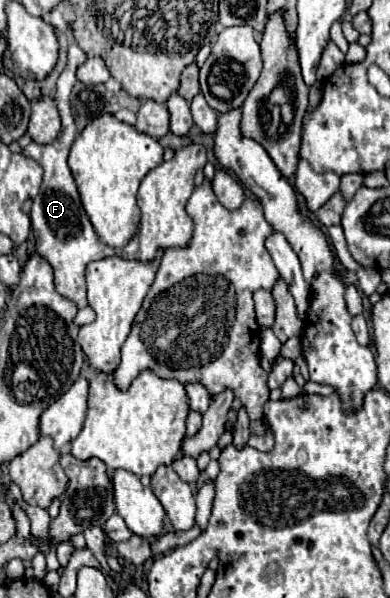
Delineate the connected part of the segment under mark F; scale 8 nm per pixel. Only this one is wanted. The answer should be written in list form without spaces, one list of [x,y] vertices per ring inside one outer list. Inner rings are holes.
[[[71,41],[69,51],[67,51],[67,65],[57,79],[57,87],[55,87],[55,95],[53,95],[61,118],[59,137],[57,137],[57,141],[49,143],[49,145],[31,143],[23,149],[25,157],[31,157],[33,161],[37,161],[43,167],[41,191],[33,199],[33,207],[31,207],[31,215],[29,215],[33,235],[35,235],[35,251],[53,267],[57,293],[61,297],[73,301],[77,305],[77,309],[87,307],[87,287],[85,287],[87,263],[115,255],[115,249],[101,243],[101,239],[97,237],[83,205],[81,205],[77,185],[75,185],[75,181],[71,177],[71,169],[67,165],[67,155],[69,155],[71,143],[75,141],[75,135],[77,135],[77,127],[75,127],[75,121],[73,121],[73,115],[69,109],[69,93],[77,81],[75,71],[85,61],[87,61],[87,55],[77,47],[75,41]]]

